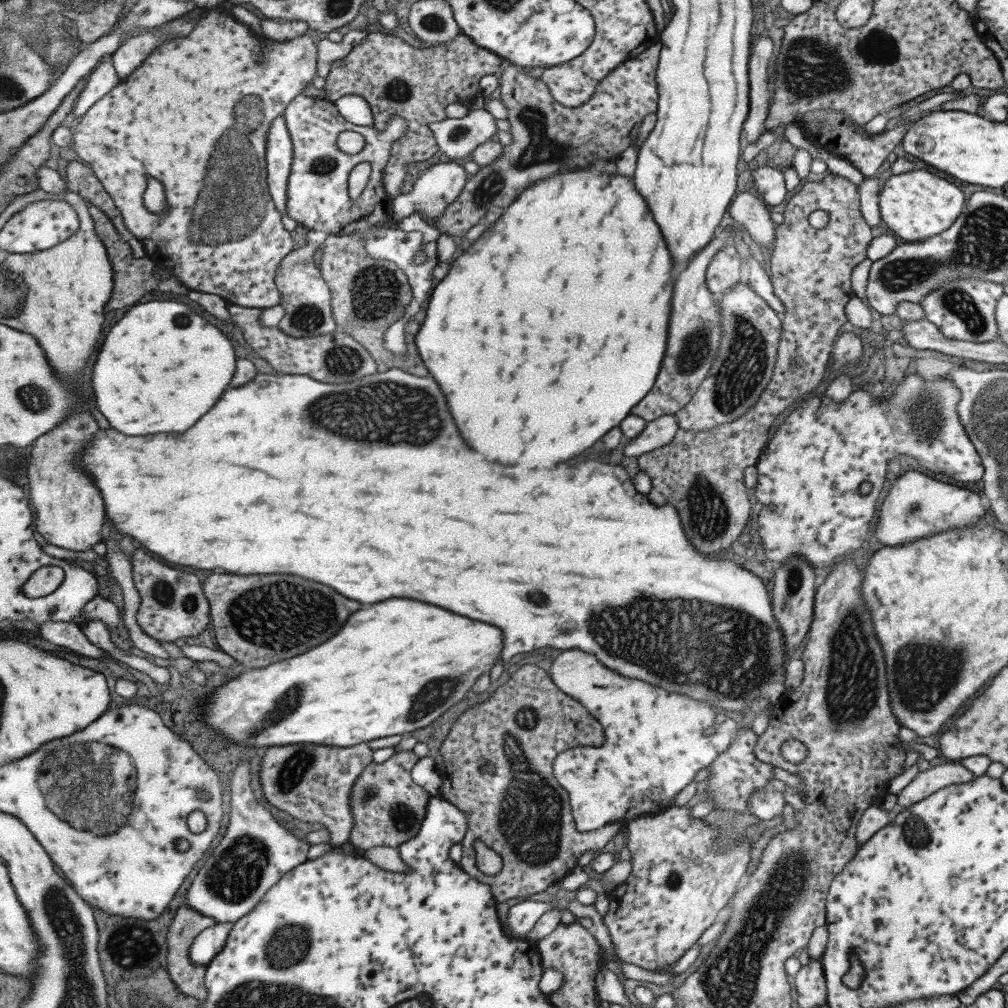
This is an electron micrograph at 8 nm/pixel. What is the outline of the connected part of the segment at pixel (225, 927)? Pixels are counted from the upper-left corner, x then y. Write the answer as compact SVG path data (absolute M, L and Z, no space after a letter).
M234 922L217 923L196 936L191 947L191 960L198 965L208 965L224 948L233 930Z

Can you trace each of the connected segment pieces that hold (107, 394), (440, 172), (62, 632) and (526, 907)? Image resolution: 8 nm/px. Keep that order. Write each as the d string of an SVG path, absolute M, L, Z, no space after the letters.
M155 300L135 306L107 334L93 370L93 388L99 410L109 422L129 436L147 436L161 432L187 432L195 426L225 394L235 376L238 358L233 342L201 314L175 300Z
M443 160L442 163L431 165L429 168L423 168L423 172L419 179L414 183L413 189L410 193L401 194L392 200L394 220L398 221L401 218L407 218L415 212L423 212L421 218L423 218L428 224L434 226L434 222L438 219L438 216L444 212L447 206L451 205L453 201L457 200L460 193L463 192L463 184L467 180L467 174L463 172L463 168L459 164L453 162L453 160Z
M47 620L41 624L39 631L41 636L50 643L85 658L98 660L103 653L86 639L85 634L74 623Z
M521 901L507 910L506 927L513 939L523 939L528 930L533 928L537 919L545 912L545 904L538 901Z

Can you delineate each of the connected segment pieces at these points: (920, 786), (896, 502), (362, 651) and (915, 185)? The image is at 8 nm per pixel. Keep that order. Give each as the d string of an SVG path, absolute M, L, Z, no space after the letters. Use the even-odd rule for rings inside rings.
M957 760L933 767L925 766L921 772L912 772L912 780L896 794L896 804L902 808L911 806L941 788L963 784L974 777Z
M907 472L893 482L883 498L872 534L884 546L901 546L942 530L973 526L984 514L979 500L979 496L969 490L943 484L919 472Z
M391 598L381 604L373 604L369 610L359 610L357 614L353 614L353 618L349 618L349 622L345 624L345 630L341 630L341 634L337 634L337 638L331 638L329 642L309 650L303 656L297 656L297 658L285 660L285 662L280 661L265 668L259 668L259 670L247 669L249 672L246 671L231 677L223 685L219 685L207 699L205 698L205 702L209 702L209 704L203 704L201 708L207 712L207 722L211 726L221 730L227 738L233 738L235 742L245 744L245 746L265 746L265 744L267 746L287 746L287 744L311 742L320 745L350 747L364 742L369 743L379 737L409 735L429 727L446 710L452 708L460 700L467 698L466 694L471 691L470 688L475 684L475 680L481 674L489 672L499 656L501 656L501 630L497 630L495 626L489 626L479 620L469 620L465 616L457 616L453 612L447 612L439 606L431 606L427 602L415 602L415 600L407 600L407 598Z
M916 169L915 171L892 175L883 184L883 188L878 194L878 211L885 231L893 234L898 239L898 242L916 243L949 228L955 222L955 218L961 214L963 202L965 202L965 198L963 198L963 194L961 194L961 190L957 186L953 186L947 180L937 178L937 176L933 176L933 174L925 172L925 170Z

